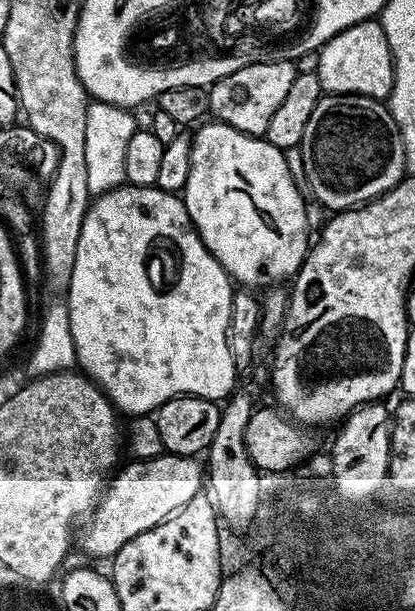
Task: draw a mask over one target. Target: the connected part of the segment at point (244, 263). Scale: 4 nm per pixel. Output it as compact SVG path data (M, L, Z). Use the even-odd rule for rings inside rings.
M217 122L209 123L210 124L203 123L201 127L197 129L199 132L196 134L193 133L192 136L194 141L194 145L192 146L192 162L190 163L190 169L188 170L188 182L186 183L186 187L184 189L186 207L190 210L190 221L194 223L194 229L198 231L198 237L202 239L206 249L209 250L216 259L218 259L220 266L230 276L231 281L237 282L243 289L246 290L259 290L258 288L262 288L261 290L266 290L271 286L281 285L283 282L289 281L291 278L297 276L298 268L302 264L302 261L306 258L308 251L308 240L306 244L307 197L304 195L303 189L292 178L292 174L288 170L286 153L283 151L283 149L272 146L264 138L245 136L245 134L240 130L236 130L227 124L220 124ZM225 204L226 212L228 215L230 215L230 217L228 217L227 220L218 220L217 212L220 211L221 208L225 206ZM245 212L247 220L241 220L241 218L238 216L244 215Z

